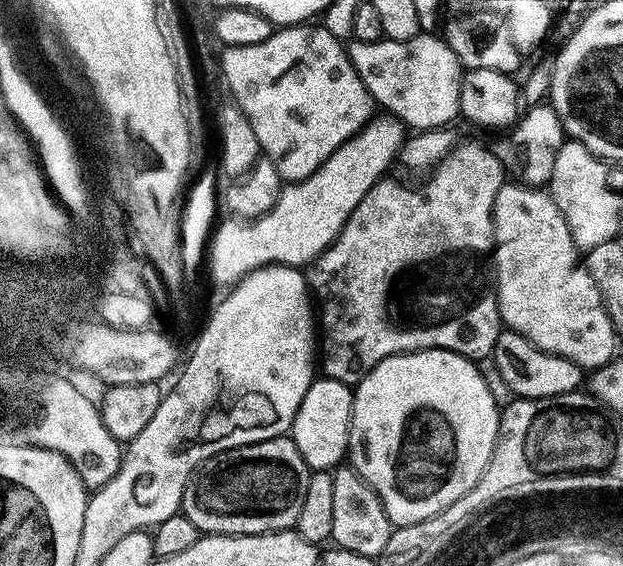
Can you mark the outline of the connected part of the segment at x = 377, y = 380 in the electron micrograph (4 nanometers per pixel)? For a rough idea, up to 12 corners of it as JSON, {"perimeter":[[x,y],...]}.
{"perimeter":[[384,359],[349,464],[394,527],[481,483],[502,417],[477,364]]}

